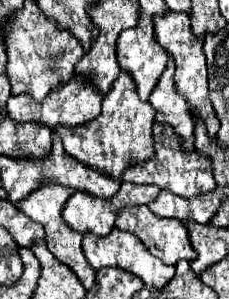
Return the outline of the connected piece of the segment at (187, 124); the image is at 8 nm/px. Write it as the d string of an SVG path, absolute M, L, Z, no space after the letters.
M170 57L154 93L150 95L150 105L156 109L156 121L170 125L182 141L182 151L194 149L194 117L186 109L186 101L174 93L174 61Z

